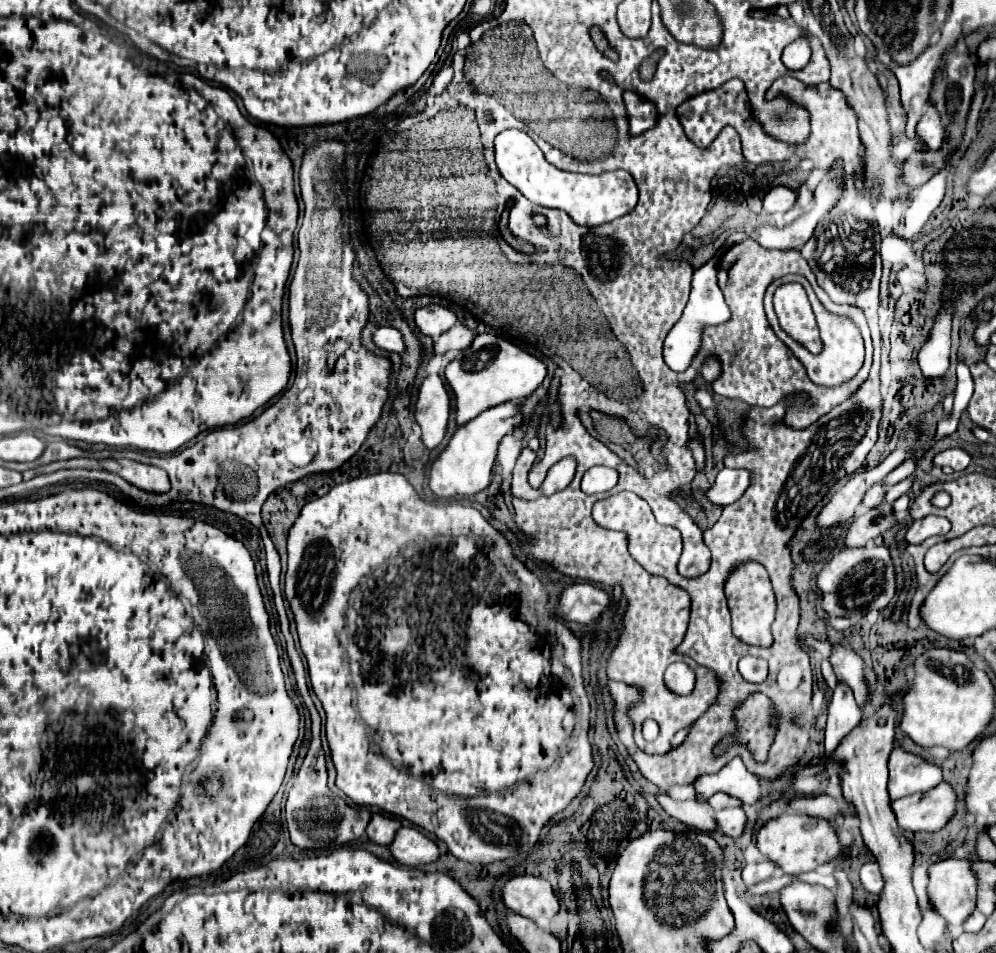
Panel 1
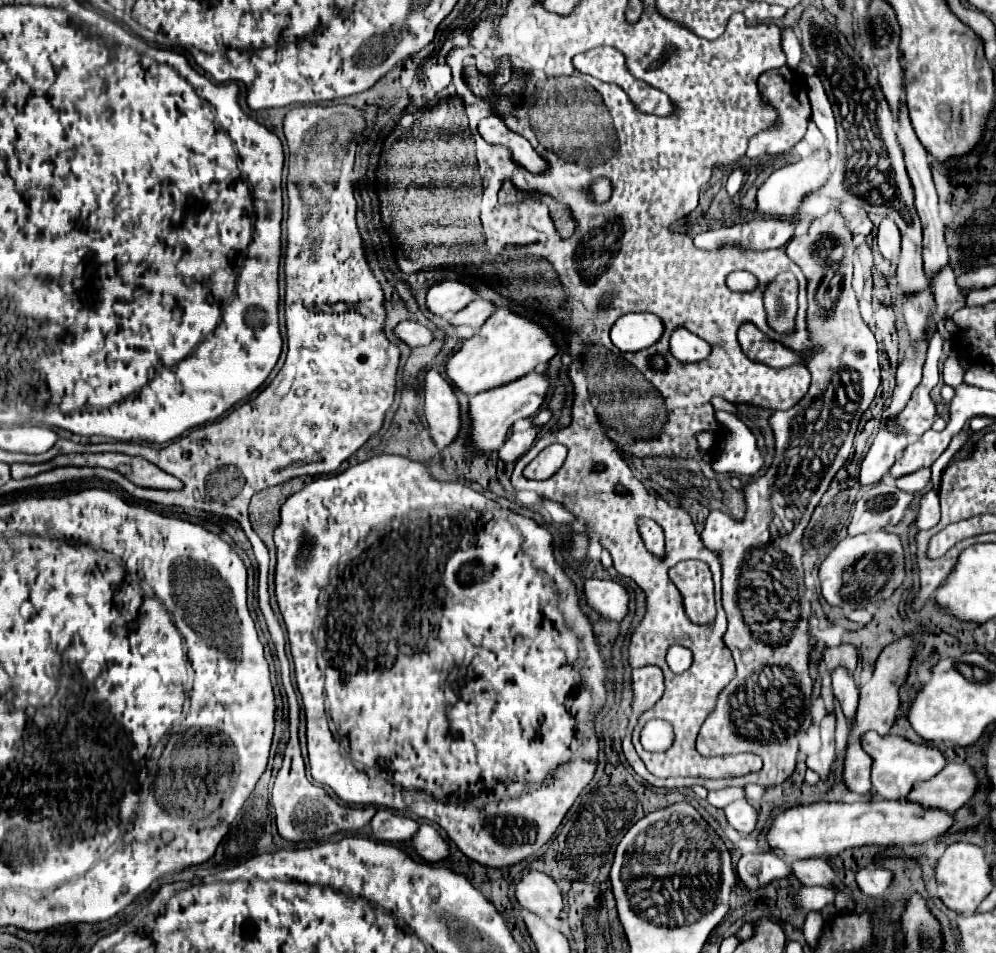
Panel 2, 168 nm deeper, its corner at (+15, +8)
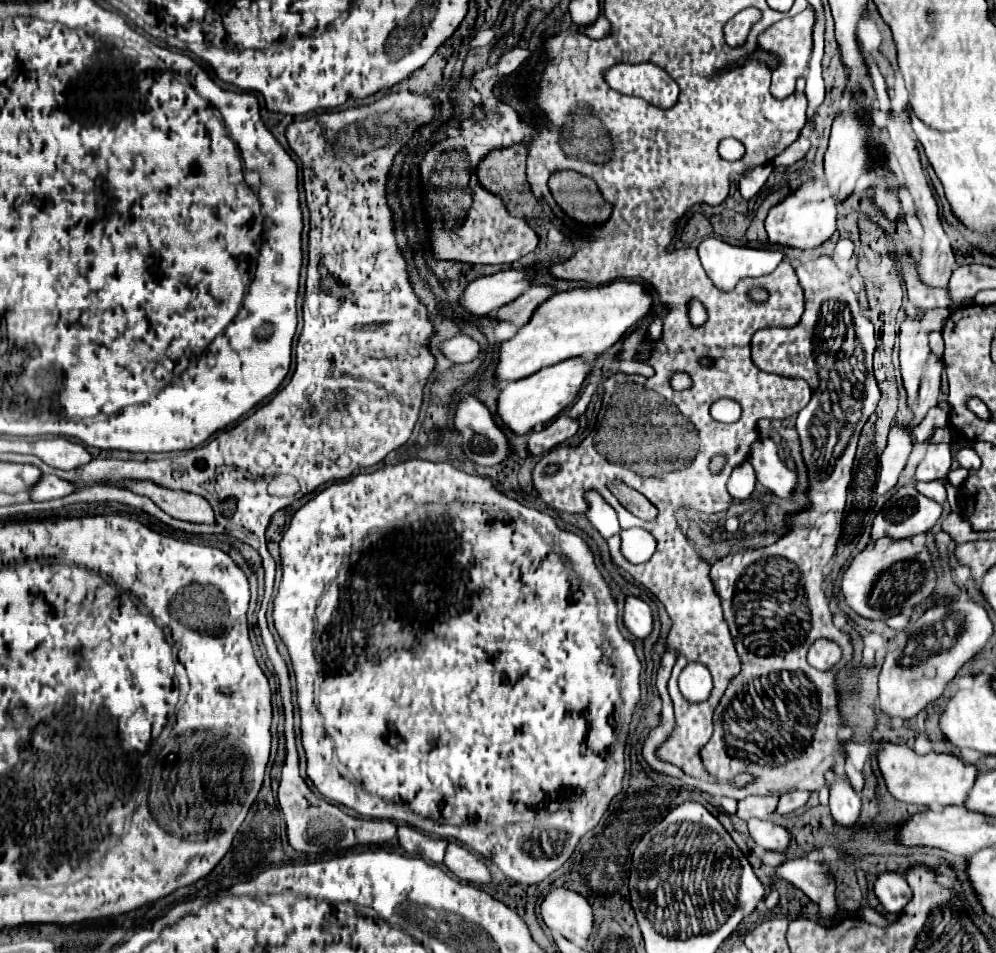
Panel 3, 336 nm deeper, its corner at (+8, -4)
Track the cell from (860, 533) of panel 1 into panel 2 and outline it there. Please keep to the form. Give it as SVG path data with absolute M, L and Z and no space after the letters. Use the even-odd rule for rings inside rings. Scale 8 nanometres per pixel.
M879 482L867 488L855 504L853 520L849 524L849 536L883 530L885 526L899 524L913 498L915 494L899 490L893 484Z

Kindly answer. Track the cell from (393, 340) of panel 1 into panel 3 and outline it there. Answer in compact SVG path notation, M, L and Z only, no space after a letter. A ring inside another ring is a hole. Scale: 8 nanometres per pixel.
M454 336L440 344L440 352L452 362L472 362L478 354L478 342L468 336Z

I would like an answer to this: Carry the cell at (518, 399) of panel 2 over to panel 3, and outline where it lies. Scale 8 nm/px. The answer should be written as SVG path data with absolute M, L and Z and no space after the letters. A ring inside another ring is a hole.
M572 358L566 362L554 364L554 366L542 368L540 372L536 372L524 380L506 384L498 396L498 410L496 410L498 418L514 434L518 434L518 436L528 434L536 424L546 424L546 422L554 420L562 410L566 410L576 400L576 394L590 370L592 370L592 362Z

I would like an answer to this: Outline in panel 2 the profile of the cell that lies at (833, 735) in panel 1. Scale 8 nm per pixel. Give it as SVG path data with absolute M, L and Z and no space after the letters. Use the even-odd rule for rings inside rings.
M829 714L821 722L821 750L813 758L807 758L807 766L815 770L821 780L827 780L831 776L831 768L835 762L835 714Z

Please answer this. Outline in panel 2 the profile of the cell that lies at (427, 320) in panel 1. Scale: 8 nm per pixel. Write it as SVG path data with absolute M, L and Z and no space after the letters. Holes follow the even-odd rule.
M443 280L441 284L433 286L427 294L427 308L433 314L443 318L453 318L459 310L463 310L475 294L475 286L461 282L461 280Z

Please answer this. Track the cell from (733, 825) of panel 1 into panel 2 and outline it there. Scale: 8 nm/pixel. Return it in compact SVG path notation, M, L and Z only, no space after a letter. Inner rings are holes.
M739 800L739 802L733 802L725 808L725 816L727 816L727 822L735 830L739 830L741 834L751 834L757 826L759 812L747 800Z

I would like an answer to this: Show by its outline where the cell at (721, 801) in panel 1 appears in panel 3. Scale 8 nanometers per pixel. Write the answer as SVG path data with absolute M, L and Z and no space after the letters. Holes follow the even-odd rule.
M748 796L738 802L736 816L742 820L748 820L752 816L754 818L768 818L774 812L776 802L778 802L778 796Z

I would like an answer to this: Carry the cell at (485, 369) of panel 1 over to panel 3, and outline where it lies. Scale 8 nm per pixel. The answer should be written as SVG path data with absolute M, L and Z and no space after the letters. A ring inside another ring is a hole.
M626 280L598 288L576 288L554 294L534 310L530 322L524 324L516 336L502 342L500 360L494 370L494 386L500 386L502 382L522 380L540 368L570 358L598 358L650 312L650 302L652 298L646 288Z

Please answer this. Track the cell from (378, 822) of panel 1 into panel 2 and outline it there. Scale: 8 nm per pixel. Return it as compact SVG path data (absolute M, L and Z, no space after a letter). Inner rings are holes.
M379 810L371 820L371 830L381 842L411 842L417 834L419 822L407 816L393 814L389 810Z

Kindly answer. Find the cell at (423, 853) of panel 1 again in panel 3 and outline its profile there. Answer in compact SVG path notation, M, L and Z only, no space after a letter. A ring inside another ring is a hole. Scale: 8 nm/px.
M448 842L448 846L446 846L444 866L460 880L466 880L472 884L488 884L492 880L484 862L480 862L476 858L476 854L472 854L470 850L466 850L454 842Z

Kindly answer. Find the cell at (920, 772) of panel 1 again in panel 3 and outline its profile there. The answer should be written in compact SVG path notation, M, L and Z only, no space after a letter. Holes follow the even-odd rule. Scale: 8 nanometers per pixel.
M876 740L876 760L880 774L884 778L884 784L888 792L906 804L922 804L928 808L944 808L944 806L962 806L968 788L972 788L974 778L976 778L976 768L964 764L960 758L950 756L950 754L916 754L908 746L892 744L886 740Z

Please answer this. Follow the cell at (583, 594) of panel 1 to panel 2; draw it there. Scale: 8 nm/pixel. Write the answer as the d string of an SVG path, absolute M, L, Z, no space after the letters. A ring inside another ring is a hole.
M591 578L585 582L585 594L589 606L599 610L607 620L621 622L629 614L629 592L615 580Z

